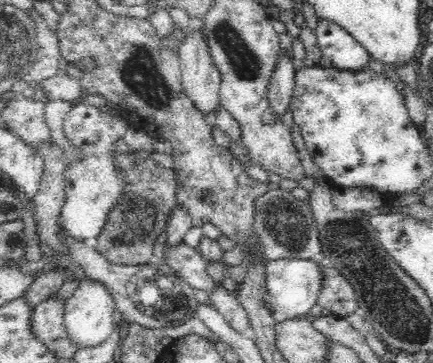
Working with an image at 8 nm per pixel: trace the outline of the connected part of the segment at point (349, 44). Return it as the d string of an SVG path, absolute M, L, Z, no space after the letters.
M322 22L313 31L323 55L339 71L360 72L368 68L370 54L336 23Z

